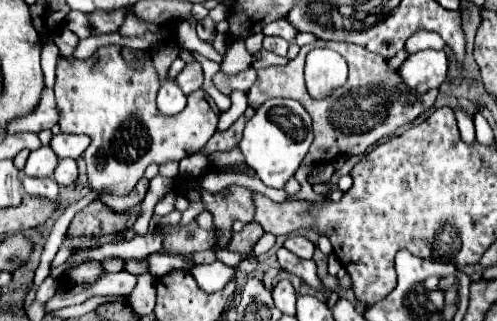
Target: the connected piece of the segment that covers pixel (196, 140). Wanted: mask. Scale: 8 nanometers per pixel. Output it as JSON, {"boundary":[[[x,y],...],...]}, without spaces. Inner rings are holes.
{"boundary":[[[108,45],[99,48],[92,57],[84,61],[60,59],[56,66],[54,94],[60,109],[60,129],[64,133],[84,133],[92,139],[90,147],[84,151],[90,187],[98,193],[126,195],[134,189],[150,163],[160,165],[170,159],[180,161],[188,155],[202,151],[206,141],[216,131],[220,111],[212,101],[208,103],[204,91],[198,89],[188,95],[188,105],[184,111],[180,111],[178,115],[162,115],[156,107],[160,82],[152,59],[144,59],[144,63],[134,69],[120,52],[121,46]]]}

